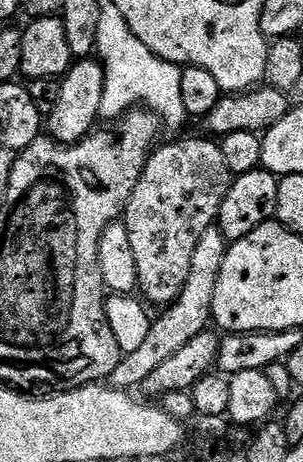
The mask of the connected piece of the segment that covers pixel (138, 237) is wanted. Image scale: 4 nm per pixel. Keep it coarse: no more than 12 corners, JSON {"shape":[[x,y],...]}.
{"shape":[[219,145],[155,147],[126,203],[138,288],[169,306],[232,174]]}

